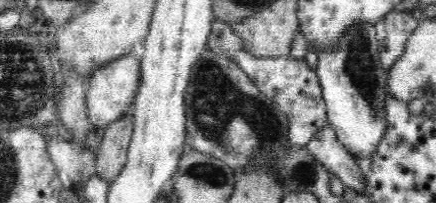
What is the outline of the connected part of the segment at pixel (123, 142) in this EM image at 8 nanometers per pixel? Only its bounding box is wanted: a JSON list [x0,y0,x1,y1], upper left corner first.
[97,103,134,186]

